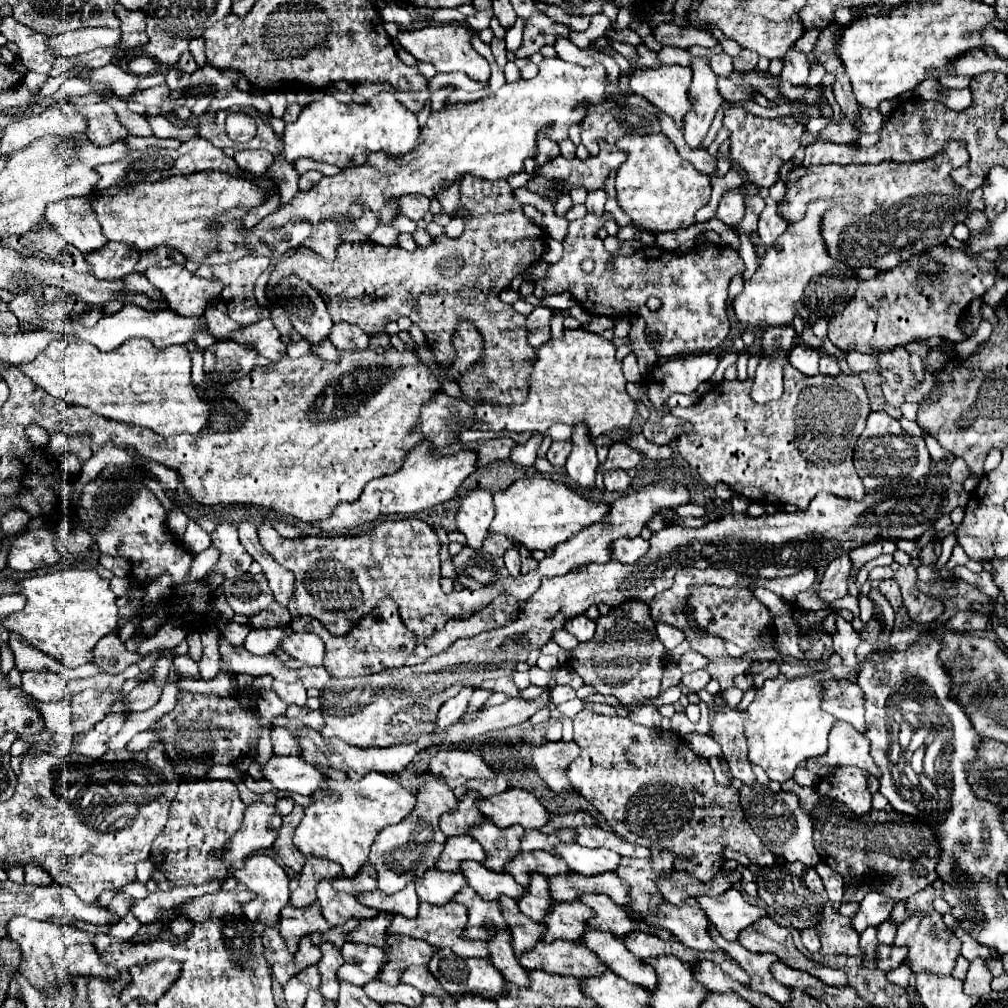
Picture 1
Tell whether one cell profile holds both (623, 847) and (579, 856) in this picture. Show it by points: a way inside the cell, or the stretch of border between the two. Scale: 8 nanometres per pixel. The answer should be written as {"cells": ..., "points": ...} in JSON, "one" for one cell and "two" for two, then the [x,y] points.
{"cells":"two","points":[[575,842],[578,842],[580,845],[589,848],[605,847],[611,849],[612,851],[615,851],[616,853],[619,853],[621,856]]}

